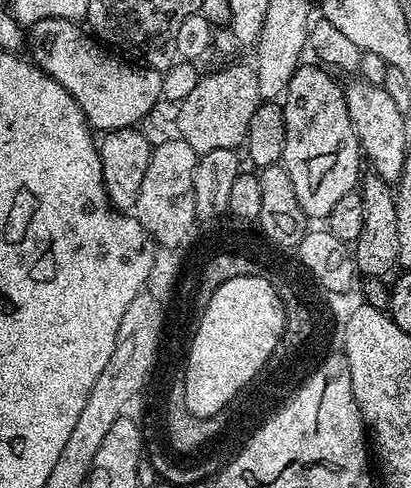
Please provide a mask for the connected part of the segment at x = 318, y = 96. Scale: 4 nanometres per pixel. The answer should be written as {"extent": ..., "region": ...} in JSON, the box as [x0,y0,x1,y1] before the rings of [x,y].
{"extent":[281,62,364,218],"region":[[[306,62],[295,70],[282,104],[286,137],[281,165],[288,170],[288,178],[292,178],[296,198],[307,218],[325,218],[344,194],[359,187],[358,171],[362,164],[364,168],[358,136],[348,118],[343,85],[338,85],[325,67],[317,67]]]}

